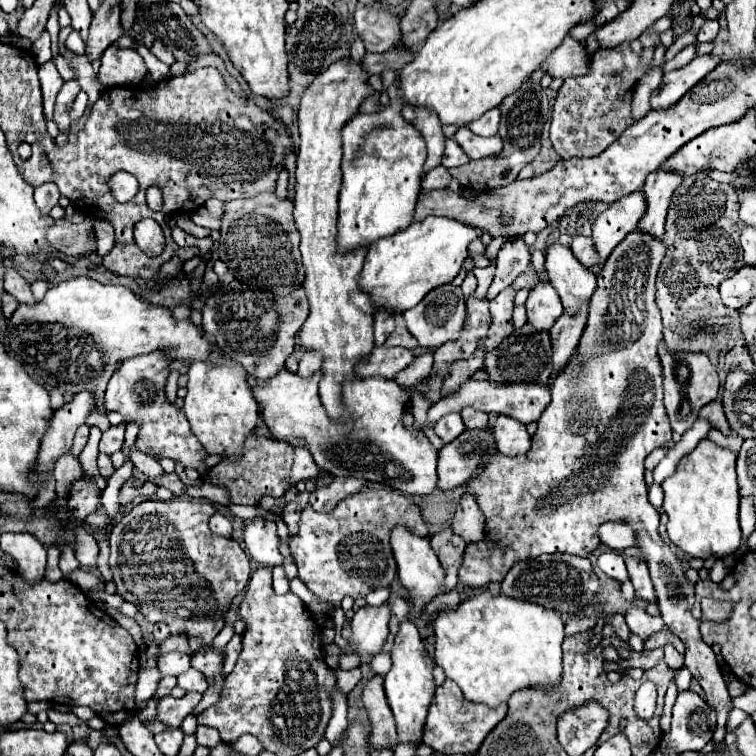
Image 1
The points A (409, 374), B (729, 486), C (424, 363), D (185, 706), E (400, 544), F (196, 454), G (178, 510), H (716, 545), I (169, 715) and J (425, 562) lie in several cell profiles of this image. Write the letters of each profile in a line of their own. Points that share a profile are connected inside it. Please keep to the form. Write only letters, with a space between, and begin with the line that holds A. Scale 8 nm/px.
A C
B H
D I
E J
F
G

